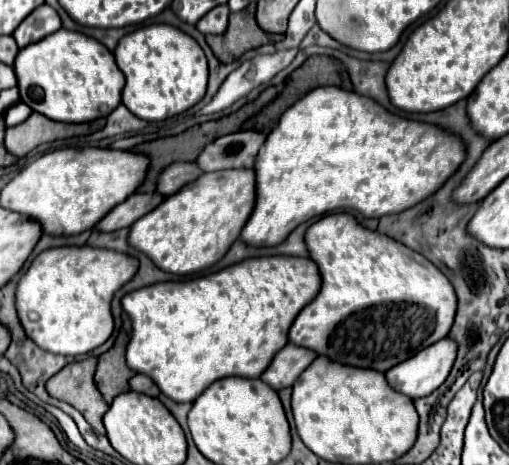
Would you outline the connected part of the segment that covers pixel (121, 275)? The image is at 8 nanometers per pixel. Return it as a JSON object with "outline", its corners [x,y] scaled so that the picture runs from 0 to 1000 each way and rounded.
{"outline":[[[126,529],[79,542],[31,615],[31,671],[51,723],[90,757],[157,766],[200,744],[220,710],[220,637],[271,581],[271,559],[204,533]]]}

